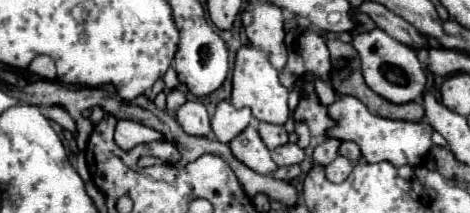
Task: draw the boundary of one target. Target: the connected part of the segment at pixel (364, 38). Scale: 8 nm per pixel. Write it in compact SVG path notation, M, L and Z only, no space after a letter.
M380 28L354 36L352 44L360 54L364 80L376 94L380 94L382 98L386 98L392 104L408 104L408 102L422 98L424 86L426 86L426 70L418 62L414 50L396 42L392 36L388 36Z

